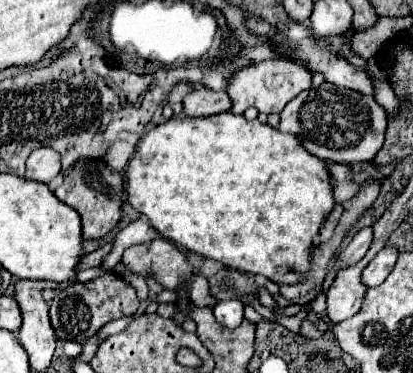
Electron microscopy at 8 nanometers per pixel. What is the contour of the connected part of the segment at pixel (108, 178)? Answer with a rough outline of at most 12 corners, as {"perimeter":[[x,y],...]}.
{"perimeter":[[81,157],[55,189],[83,221],[85,239],[121,219],[123,177]]}

